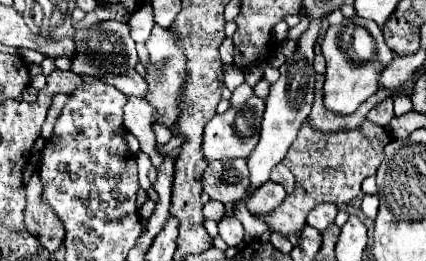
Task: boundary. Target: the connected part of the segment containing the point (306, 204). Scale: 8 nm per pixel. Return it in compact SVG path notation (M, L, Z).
M305 120L299 136L291 144L287 156L281 160L281 164L285 164L295 176L295 192L287 196L283 204L279 204L279 208L275 208L263 220L271 226L273 232L281 232L283 236L287 236L287 240L291 240L291 244L299 244L307 214L319 204L331 202L341 206L359 196L363 180L377 174L377 168L383 160L383 148L391 140L393 138L383 126L377 126L369 120L365 120L357 130L333 134L323 134L311 128L309 120Z

